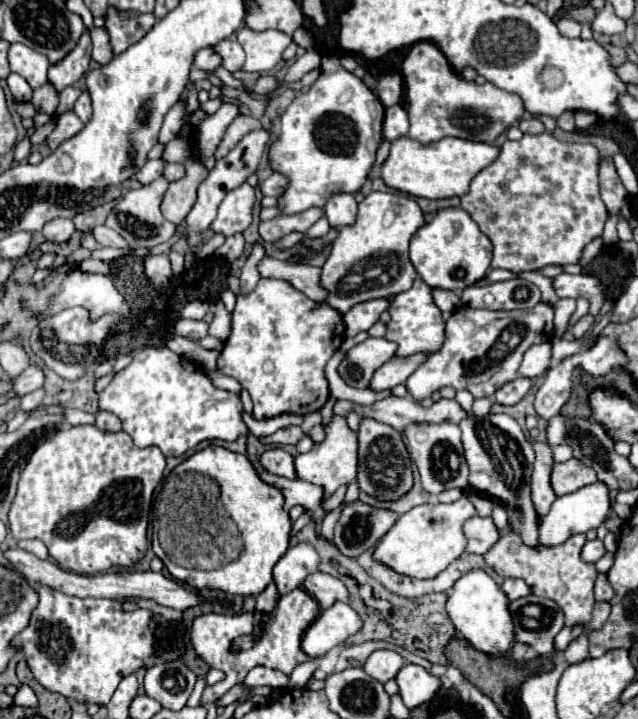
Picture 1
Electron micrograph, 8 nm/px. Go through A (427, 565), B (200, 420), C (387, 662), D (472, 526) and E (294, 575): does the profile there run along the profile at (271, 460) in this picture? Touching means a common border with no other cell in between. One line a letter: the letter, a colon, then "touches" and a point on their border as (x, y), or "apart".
A: apart
B: apart
C: apart
D: apart
E: apart

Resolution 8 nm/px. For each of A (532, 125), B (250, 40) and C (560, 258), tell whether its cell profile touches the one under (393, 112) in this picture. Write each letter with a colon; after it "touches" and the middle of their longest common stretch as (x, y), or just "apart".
A: apart
B: apart
C: apart

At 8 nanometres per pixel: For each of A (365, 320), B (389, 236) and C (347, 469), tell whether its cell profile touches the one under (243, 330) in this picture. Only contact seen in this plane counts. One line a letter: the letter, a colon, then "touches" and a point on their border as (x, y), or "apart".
A: touches (343, 325)
B: touches (331, 308)
C: touches (325, 403)

